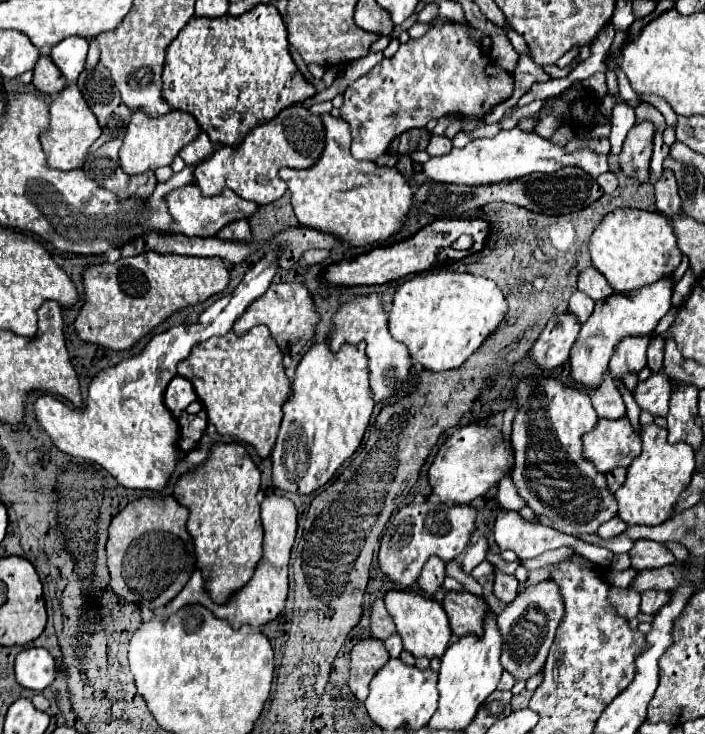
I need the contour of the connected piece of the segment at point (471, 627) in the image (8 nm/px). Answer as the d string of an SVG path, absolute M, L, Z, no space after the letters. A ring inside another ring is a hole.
M466 590L462 592L446 592L442 606L448 614L450 620L450 628L456 636L464 636L468 632L474 634L482 634L482 618L486 612L486 604L484 600L480 600L480 596L474 596Z

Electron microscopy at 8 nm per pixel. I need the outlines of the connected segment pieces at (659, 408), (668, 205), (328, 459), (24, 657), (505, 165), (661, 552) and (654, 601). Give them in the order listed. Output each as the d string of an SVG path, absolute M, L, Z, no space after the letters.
M664 372L650 374L650 378L636 384L632 396L640 410L648 410L652 416L666 416L668 398L672 392L672 384Z
M666 168L662 172L662 176L654 184L654 194L656 194L656 208L660 212L680 214L680 196L678 196L676 178Z
M328 340L314 342L296 368L296 376L292 380L292 394L284 402L282 410L284 418L278 432L278 440L272 450L274 486L288 492L310 494L324 486L336 474L342 462L356 452L370 422L374 400L368 382L368 358L364 352L364 344L342 344L338 352L332 352Z
M24 648L16 656L16 680L20 686L42 692L54 680L56 662L46 648Z
M520 128L500 130L494 138L470 140L464 148L452 148L444 156L430 158L426 164L422 164L422 170L434 182L478 186L478 184L494 184L502 180L516 180L534 172L552 174L564 166L580 166L592 178L598 178L602 172L608 170L606 156L602 154L596 154L590 150L576 150L572 154L566 154L560 146L552 144L542 136L536 136L536 132L524 132Z
M636 540L628 554L632 560L632 568L636 572L650 570L650 568L662 568L662 566L676 562L672 552L664 544L654 542L654 540Z
M658 590L642 592L640 612L644 612L644 614L656 614L660 610L660 606L664 606L666 602L668 602L668 592L658 592Z

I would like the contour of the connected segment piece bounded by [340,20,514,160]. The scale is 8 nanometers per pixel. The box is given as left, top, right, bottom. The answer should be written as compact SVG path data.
M448 20L446 24L436 24L422 38L400 44L400 50L392 58L384 58L368 74L350 84L344 92L340 116L350 124L352 130L352 156L356 160L376 160L388 150L390 142L398 134L410 128L424 128L428 120L440 118L450 112L458 112L464 116L468 114L484 116L498 102L508 100L512 96L512 90L514 90L512 74L500 70L488 56L484 56L480 50L480 40L472 42L464 26Z

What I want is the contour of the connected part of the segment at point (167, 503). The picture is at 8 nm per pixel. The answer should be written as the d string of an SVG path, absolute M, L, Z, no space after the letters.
M142 496L130 502L108 528L108 570L112 590L138 606L164 608L186 586L194 568L194 540L186 530L188 510L174 496Z

